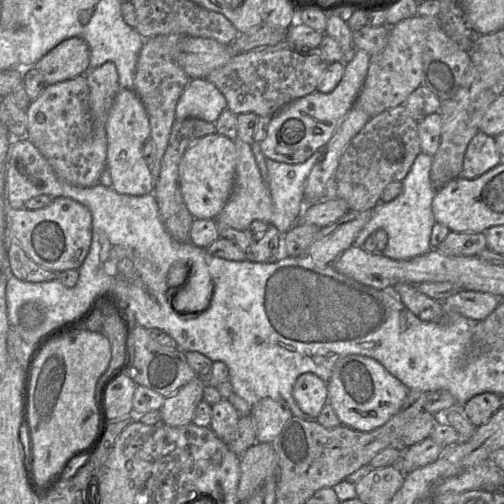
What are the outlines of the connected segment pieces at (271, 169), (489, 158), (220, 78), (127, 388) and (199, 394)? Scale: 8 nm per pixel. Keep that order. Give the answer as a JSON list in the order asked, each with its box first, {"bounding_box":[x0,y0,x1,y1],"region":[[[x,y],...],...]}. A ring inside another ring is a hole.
[{"bounding_box":[266,151,321,235],"region":[[[316,151],[307,161],[286,164],[266,158],[268,188],[272,198],[271,224],[284,235],[299,220],[305,209],[304,186],[321,151]]]},{"bounding_box":[461,132,500,180],"region":[[[478,132],[465,152],[461,177],[472,180],[500,164],[495,138]]]},{"bounding_box":[206,40,327,116],"region":[[[284,40],[274,46],[234,55],[206,79],[221,91],[234,114],[252,112],[257,116],[272,116],[293,100],[316,91],[327,67],[319,47],[303,48]]]},{"bounding_box":[103,373,137,421],"region":[[[126,373],[116,377],[106,386],[103,404],[109,421],[133,414],[133,395],[136,387],[137,384]]]},{"bounding_box":[160,377,207,427],"region":[[[196,377],[165,397],[160,409],[161,421],[172,427],[191,423],[198,404],[203,400],[206,385],[207,377]]]}]

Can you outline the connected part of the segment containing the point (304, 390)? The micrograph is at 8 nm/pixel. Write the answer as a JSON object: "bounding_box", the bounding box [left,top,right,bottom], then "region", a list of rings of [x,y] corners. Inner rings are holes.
{"bounding_box":[293,372,328,421],"region":[[[312,372],[303,373],[294,384],[293,397],[299,408],[317,421],[328,402],[327,383]]]}

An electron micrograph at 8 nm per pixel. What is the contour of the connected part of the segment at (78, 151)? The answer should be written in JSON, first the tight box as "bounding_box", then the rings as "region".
{"bounding_box":[25,74,107,187],"region":[[[85,74],[47,86],[41,95],[30,103],[26,113],[25,137],[41,152],[62,180],[78,187],[93,187],[100,184],[101,174],[107,168],[107,133],[106,126],[95,127],[92,130],[89,86]]]}

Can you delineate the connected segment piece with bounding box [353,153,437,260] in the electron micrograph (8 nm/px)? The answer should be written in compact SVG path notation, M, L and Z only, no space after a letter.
M420 153L409 173L403 179L402 192L394 200L387 203L378 203L372 209L372 216L357 235L353 246L362 248L367 238L378 229L383 229L388 236L388 242L381 254L393 260L408 260L429 252L432 247L430 237L436 223L432 213L432 201L437 191L430 181L431 156Z

